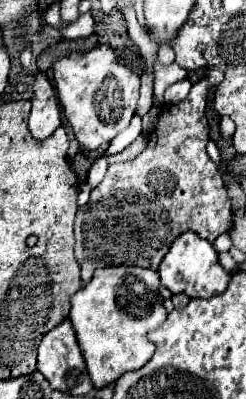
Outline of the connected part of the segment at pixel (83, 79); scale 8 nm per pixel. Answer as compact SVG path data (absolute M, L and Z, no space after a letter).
M94 47L86 53L70 53L54 65L54 87L74 135L86 151L96 151L108 145L122 129L128 127L136 113L140 75L116 61L110 47Z

